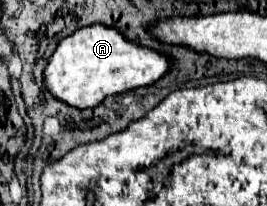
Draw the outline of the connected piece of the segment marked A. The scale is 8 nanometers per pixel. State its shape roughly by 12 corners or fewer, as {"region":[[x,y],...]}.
{"region":[[91,25],[57,45],[43,71],[55,99],[93,109],[155,83],[165,55]]}

